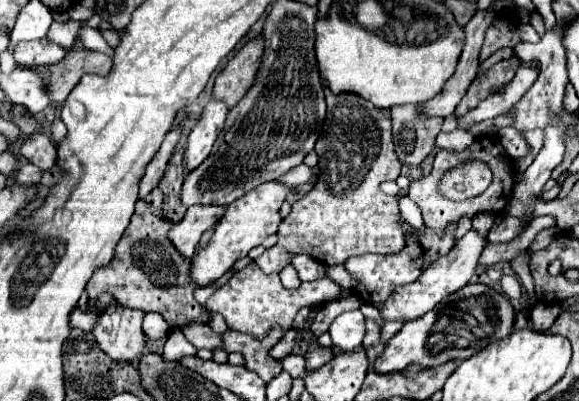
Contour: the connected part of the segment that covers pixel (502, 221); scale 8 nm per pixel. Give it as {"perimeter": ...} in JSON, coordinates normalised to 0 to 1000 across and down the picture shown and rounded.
{"perimeter":[[[879,534],[862,541],[843,584],[848,606],[877,603],[903,576],[900,549]]]}

